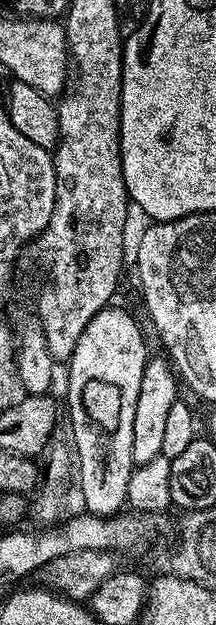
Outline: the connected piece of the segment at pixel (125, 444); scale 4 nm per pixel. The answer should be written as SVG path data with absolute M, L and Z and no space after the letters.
M109 305L104 307L90 321L90 325L86 325L86 329L82 329L82 337L78 337L78 345L74 345L74 353L72 358L67 360L68 367L68 423L72 426L72 443L76 446L76 455L74 451L74 467L80 470L80 495L84 498L83 510L89 515L110 515L121 514L125 510L128 501L128 490L130 489L130 477L134 470L132 457L134 455L134 405L138 405L138 389L142 385L142 373L144 367L149 361L150 352L144 344L144 337L140 333L139 327L136 325L135 319L122 308L117 305Z

